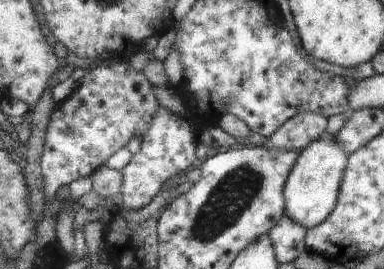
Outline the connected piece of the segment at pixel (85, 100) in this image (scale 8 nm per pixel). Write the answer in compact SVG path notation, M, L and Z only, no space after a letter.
M129 61L87 71L73 95L58 104L50 115L43 153L39 158L44 197L49 199L62 185L91 176L115 152L125 148L133 137L143 138L161 108L153 83Z

